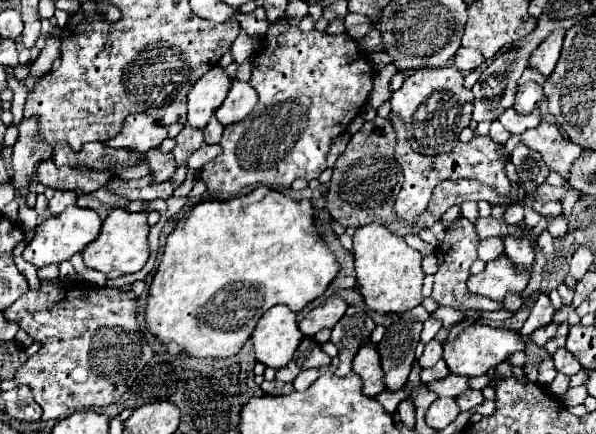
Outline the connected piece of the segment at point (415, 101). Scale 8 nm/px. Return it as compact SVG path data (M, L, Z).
M440 67L440 69L416 69L402 85L402 89L394 91L390 105L392 115L398 115L406 125L408 141L412 141L412 149L420 155L440 155L452 151L462 133L470 125L474 95L470 89L462 85L464 75L456 67Z

